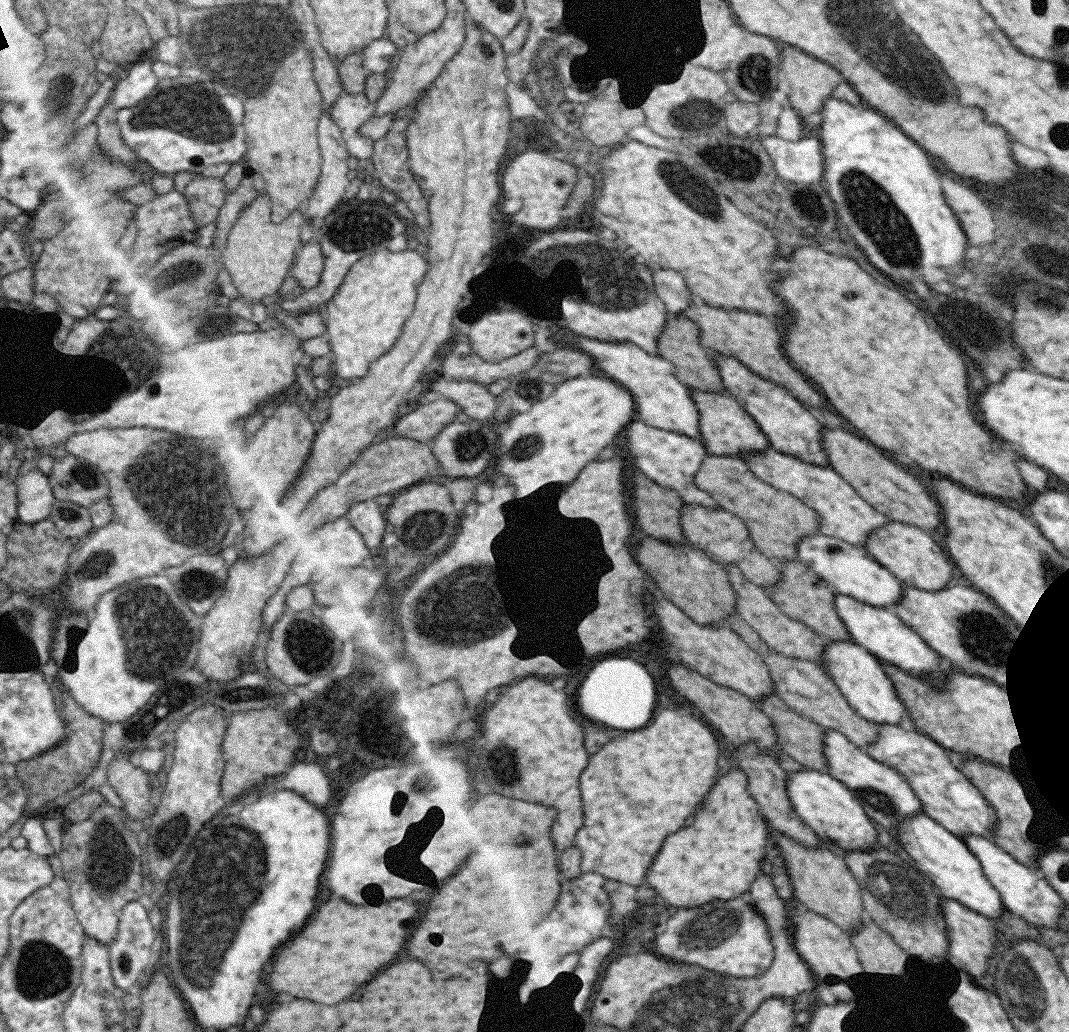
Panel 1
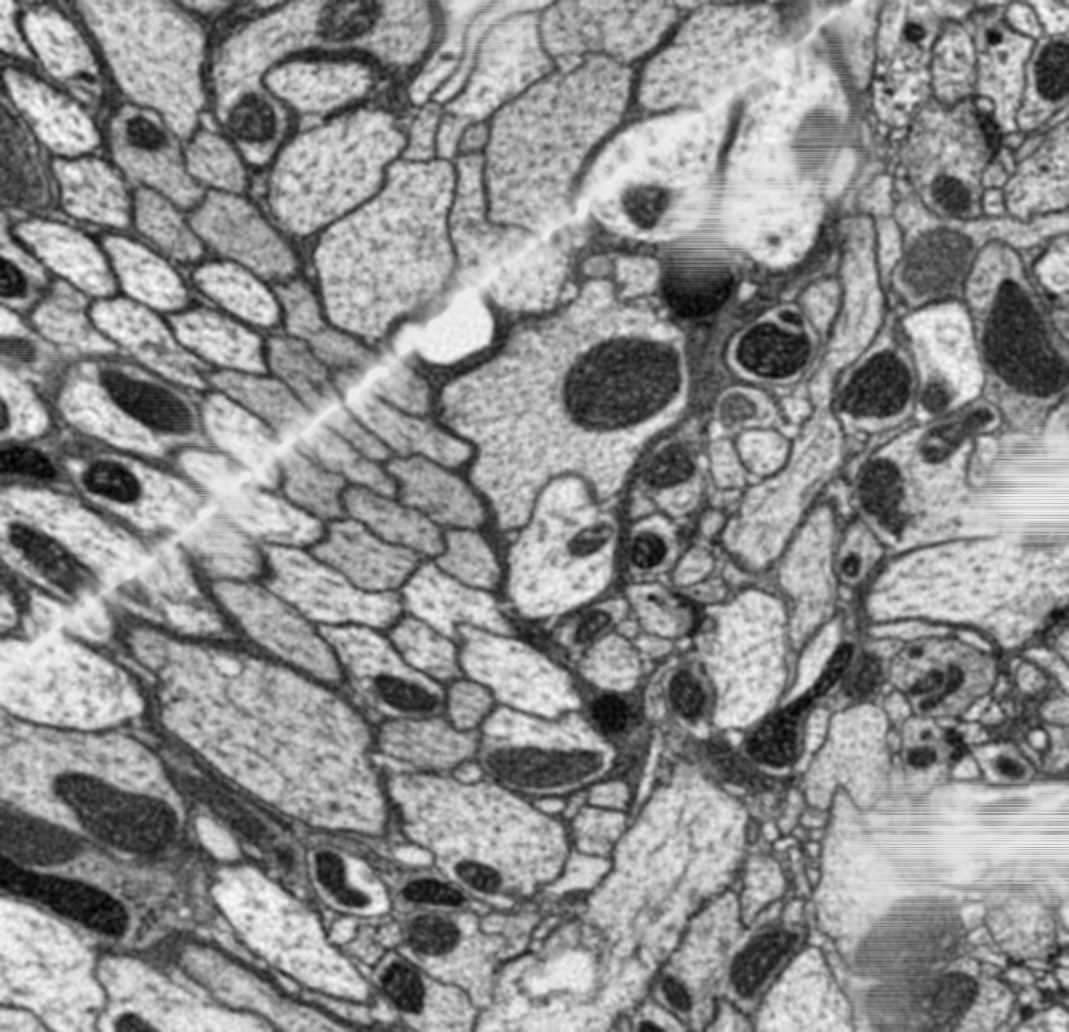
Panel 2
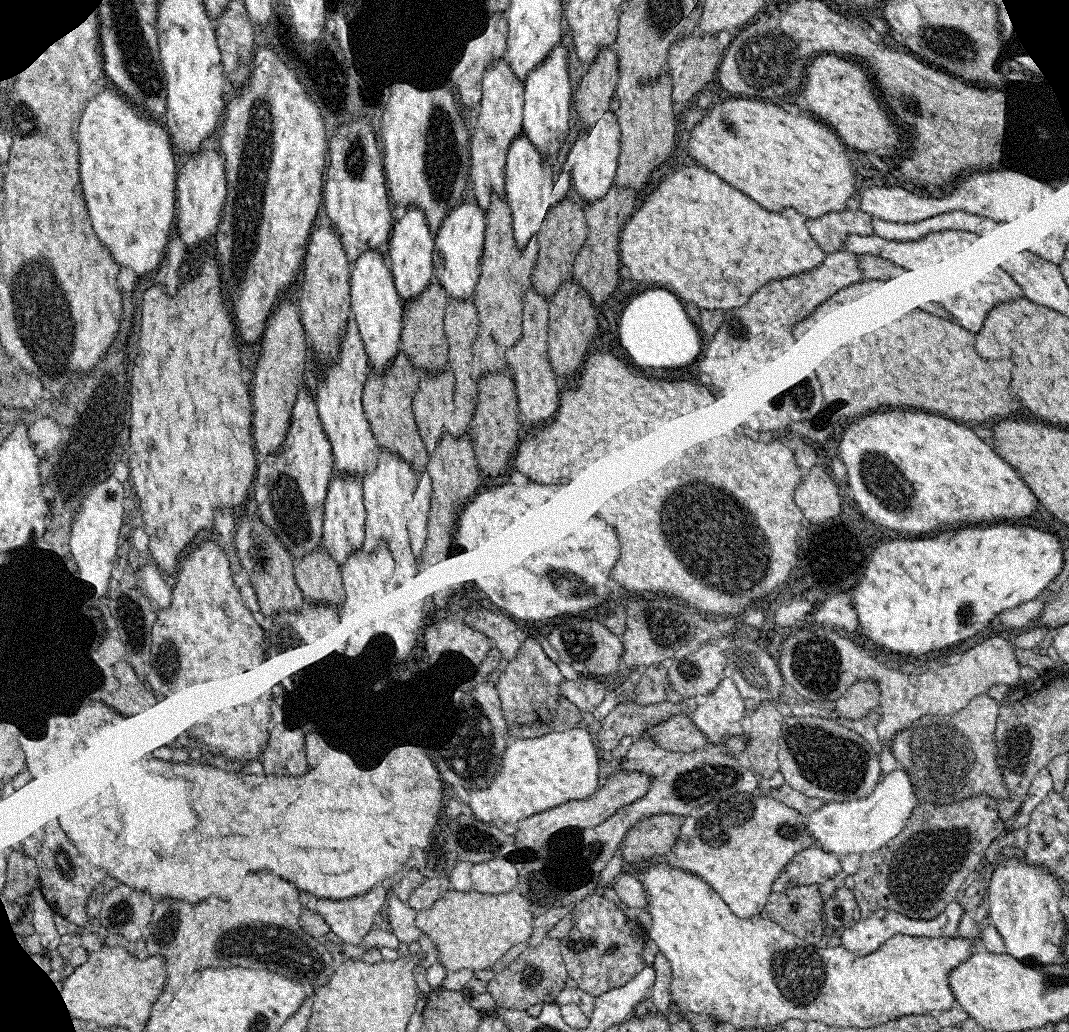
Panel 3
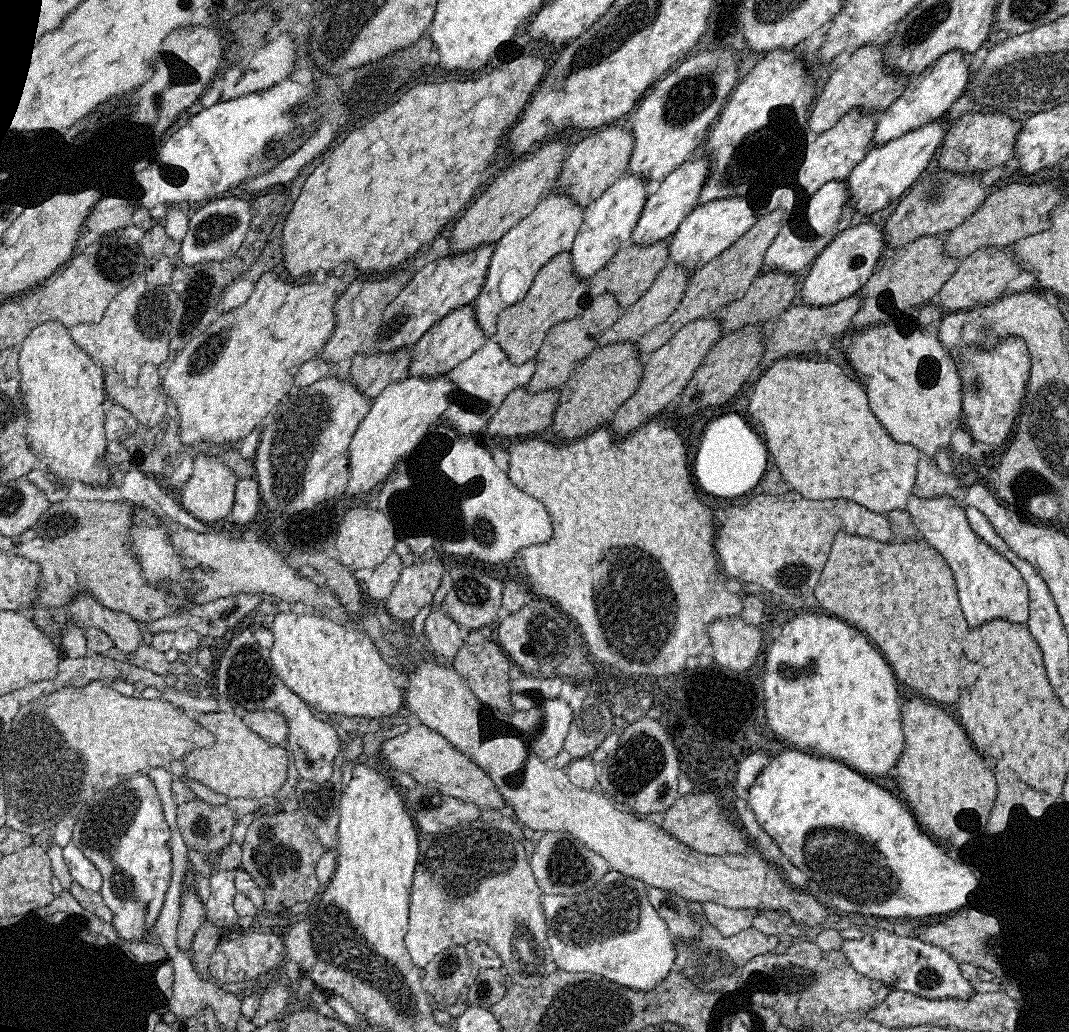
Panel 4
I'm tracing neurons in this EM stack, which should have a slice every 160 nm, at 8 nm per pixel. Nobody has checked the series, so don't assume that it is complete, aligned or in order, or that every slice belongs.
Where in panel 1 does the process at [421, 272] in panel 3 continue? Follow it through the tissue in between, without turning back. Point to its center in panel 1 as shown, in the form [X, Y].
[880, 631]

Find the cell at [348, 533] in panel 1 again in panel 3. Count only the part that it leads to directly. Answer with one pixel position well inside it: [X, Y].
[719, 717]

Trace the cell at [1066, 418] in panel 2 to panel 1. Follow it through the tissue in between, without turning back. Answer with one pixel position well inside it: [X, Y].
[34, 495]

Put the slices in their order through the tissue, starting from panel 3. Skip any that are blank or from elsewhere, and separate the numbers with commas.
3, 2, 4, 1

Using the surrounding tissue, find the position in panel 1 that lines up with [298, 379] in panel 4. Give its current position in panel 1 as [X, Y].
[644, 259]

